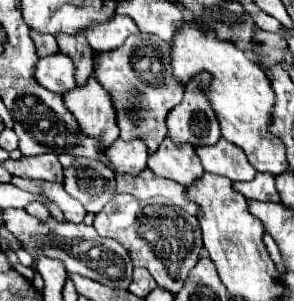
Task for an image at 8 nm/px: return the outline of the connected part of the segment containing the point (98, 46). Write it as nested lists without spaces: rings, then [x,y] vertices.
[[[115,16],[109,22],[93,24],[85,32],[85,38],[93,50],[105,52],[105,50],[115,50],[117,46],[121,46],[125,42],[125,38],[131,34],[139,34],[137,24],[131,18]]]

